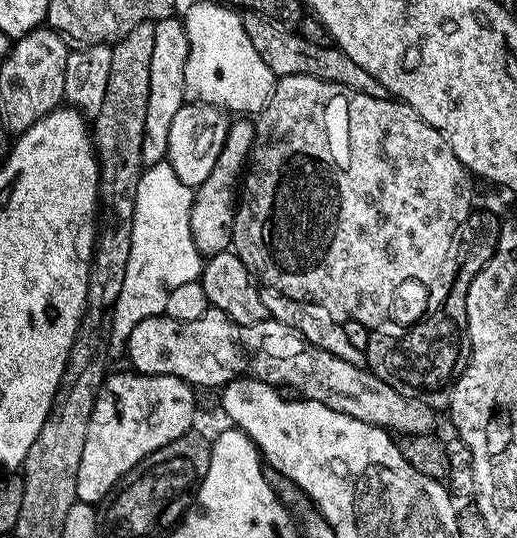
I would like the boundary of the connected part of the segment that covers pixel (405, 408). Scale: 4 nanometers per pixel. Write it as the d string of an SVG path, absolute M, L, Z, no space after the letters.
M210 307L209 311L191 322L176 320L164 314L152 316L139 322L139 326L135 326L135 330L131 332L127 345L127 360L133 363L130 365L134 372L147 372L154 376L178 376L198 389L217 390L238 378L262 380L265 384L274 386L286 384L304 399L323 402L323 406L331 406L331 410L339 410L339 414L351 414L351 418L359 418L359 422L371 422L393 434L403 432L406 437L432 433L435 428L435 412L429 405L399 394L399 390L387 386L387 382L380 380L368 367L352 365L325 349L315 347L299 330L272 318L254 324L240 324L214 307Z

